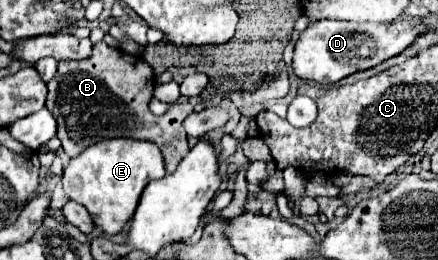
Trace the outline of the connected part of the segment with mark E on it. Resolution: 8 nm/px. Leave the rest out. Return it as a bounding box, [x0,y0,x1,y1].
[62,138,164,234]

